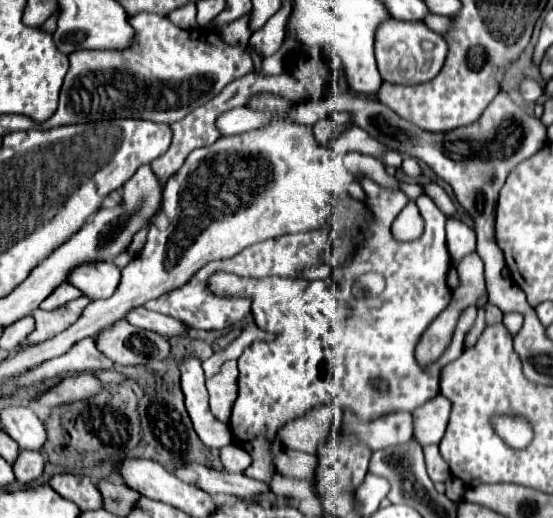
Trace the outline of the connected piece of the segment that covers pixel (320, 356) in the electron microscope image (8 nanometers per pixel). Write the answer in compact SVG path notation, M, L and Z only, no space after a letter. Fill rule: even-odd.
M360 179L360 183L366 193L364 205L370 211L372 219L364 227L362 239L358 241L356 251L350 255L350 261L332 269L328 279L318 279L318 281L288 279L288 277L250 279L250 277L238 277L234 273L224 273L224 271L218 271L208 279L210 293L218 297L248 297L252 301L252 313L254 313L256 325L266 331L278 333L274 341L252 343L238 359L238 369L240 369L238 399L232 409L230 429L234 435L234 443L246 447L246 451L254 459L252 465L244 471L246 477L252 477L258 481L270 479L270 473L272 473L270 459L272 459L274 449L280 445L276 439L276 433L288 421L304 415L312 407L322 405L322 403L338 403L338 405L352 409L360 419L376 419L392 411L414 411L440 393L440 371L444 369L444 365L458 359L464 351L464 335L474 323L476 305L470 305L462 311L462 317L458 319L456 329L454 329L452 343L448 345L448 349L440 355L440 359L434 365L426 365L422 369L414 357L416 343L420 341L424 329L452 301L452 289L446 283L446 275L452 265L450 253L446 249L446 235L444 235L446 215L436 207L436 203L428 195L420 195L416 199L416 207L420 209L426 229L420 239L410 241L410 243L400 243L392 237L390 225L396 219L396 215L408 205L406 193L396 191L396 189L384 189L370 179ZM368 271L382 273L384 276L370 277L381 279L386 289L376 297L356 299L350 293L352 285L362 273L368 273ZM374 379L386 381L388 389L384 393L376 393L372 387Z

